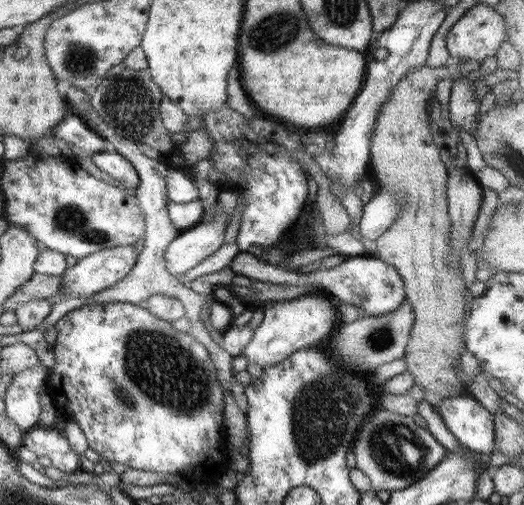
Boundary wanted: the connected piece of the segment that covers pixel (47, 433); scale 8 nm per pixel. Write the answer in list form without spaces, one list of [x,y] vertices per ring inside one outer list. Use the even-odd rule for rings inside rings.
[[[34,427],[23,433],[22,446],[36,456],[45,456],[52,460],[52,466],[61,472],[72,473],[81,469],[80,456],[62,431],[55,427]]]

